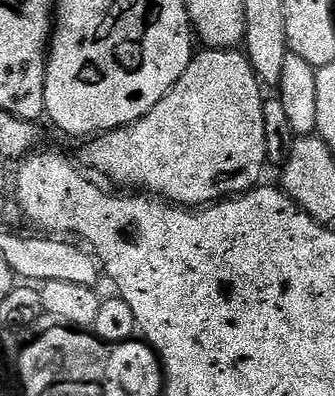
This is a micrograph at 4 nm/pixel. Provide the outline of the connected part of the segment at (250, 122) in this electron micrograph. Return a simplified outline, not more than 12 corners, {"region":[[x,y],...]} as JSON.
{"region":[[201,50],[143,118],[90,139],[125,190],[190,210],[260,185],[263,91]]}

